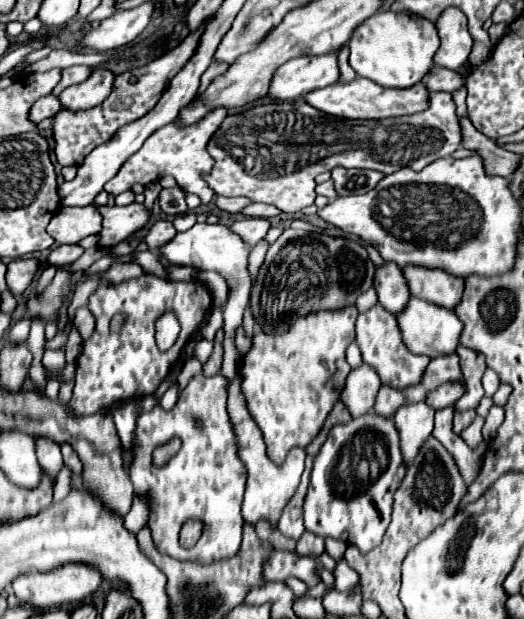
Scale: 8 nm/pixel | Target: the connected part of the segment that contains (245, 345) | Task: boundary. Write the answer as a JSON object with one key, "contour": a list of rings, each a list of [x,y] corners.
{"contour":[[[239,327],[239,329],[237,329],[237,337],[235,337],[235,343],[237,343],[237,349],[239,349],[239,353],[241,353],[241,355],[249,353],[249,349],[253,347],[253,339],[245,335],[245,329],[243,329],[243,327]]]}

